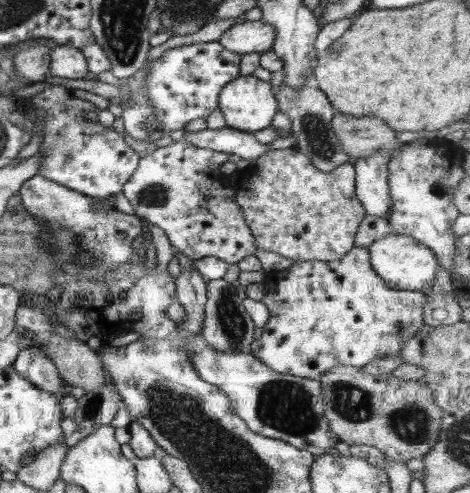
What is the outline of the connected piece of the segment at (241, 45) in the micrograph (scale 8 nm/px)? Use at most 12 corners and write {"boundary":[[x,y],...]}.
{"boundary":[[243,20],[219,37],[230,51],[265,53],[275,41],[273,25]]}

